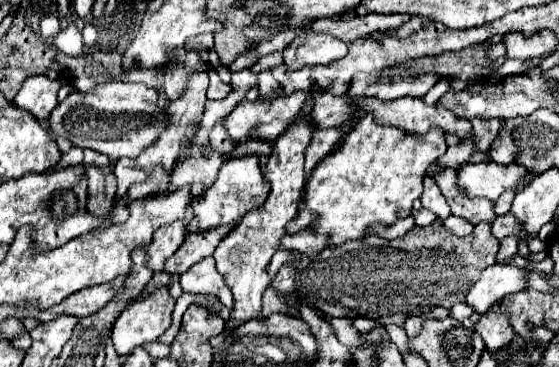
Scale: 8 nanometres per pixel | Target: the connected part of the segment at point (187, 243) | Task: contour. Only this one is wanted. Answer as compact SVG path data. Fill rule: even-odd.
M213 229L213 233L205 233L205 237L197 237L197 233L187 233L183 245L165 261L163 273L181 275L197 261L213 255L217 243L229 233L229 229Z

